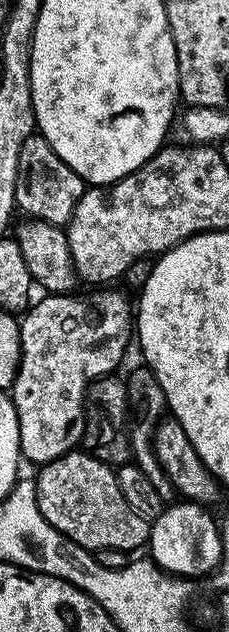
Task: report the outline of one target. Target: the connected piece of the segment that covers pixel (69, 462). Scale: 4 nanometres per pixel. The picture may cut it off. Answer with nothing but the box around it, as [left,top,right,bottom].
[35,450,150,553]

